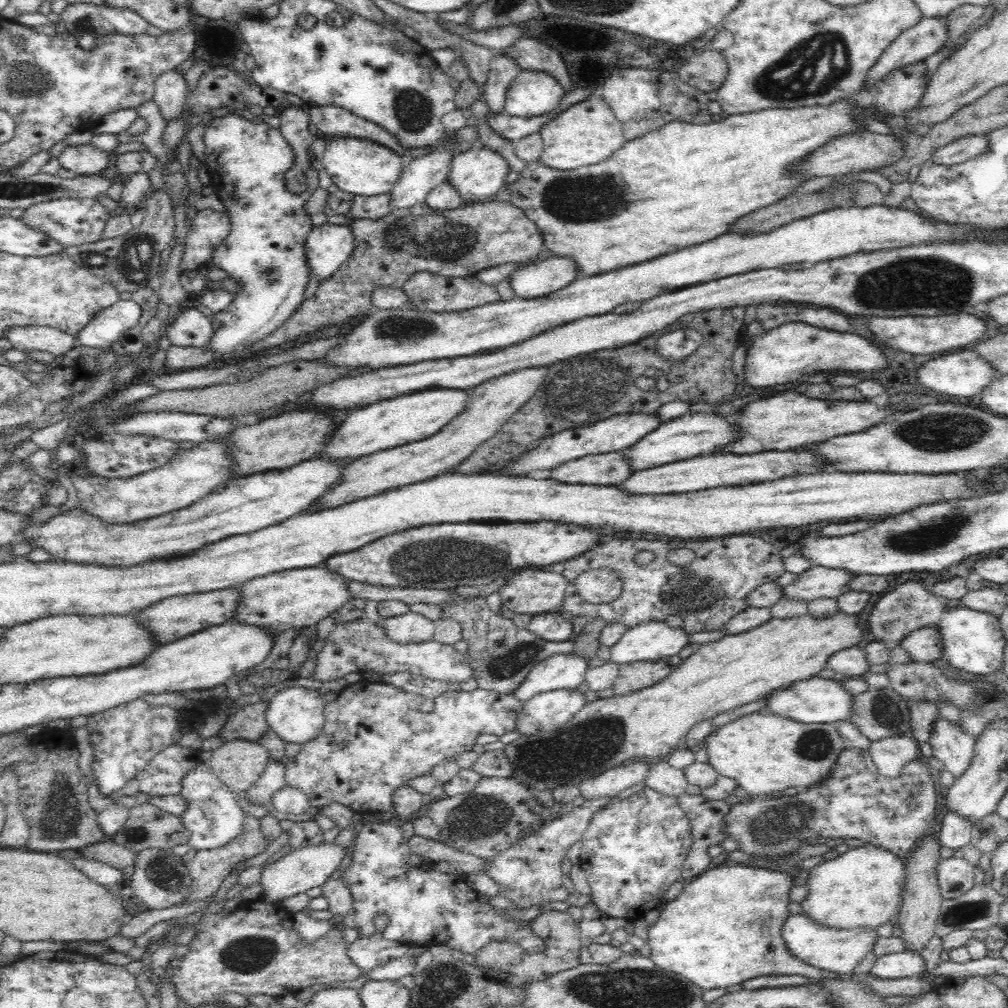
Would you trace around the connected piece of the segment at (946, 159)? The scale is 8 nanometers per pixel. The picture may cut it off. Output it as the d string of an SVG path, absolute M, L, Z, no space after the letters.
M970 135L938 147L930 156L930 161L944 166L958 165L984 152L988 146L986 135Z

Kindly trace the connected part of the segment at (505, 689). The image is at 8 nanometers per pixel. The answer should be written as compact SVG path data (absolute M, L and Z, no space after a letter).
M484 597L462 598L452 604L440 606L440 618L456 619L462 627L462 639L468 644L464 652L466 661L472 667L472 678L479 688L492 690L501 694L513 694L524 681L526 674L538 662L555 654L568 654L574 650L573 642L552 642L544 640L527 628L518 627L512 619L493 612Z

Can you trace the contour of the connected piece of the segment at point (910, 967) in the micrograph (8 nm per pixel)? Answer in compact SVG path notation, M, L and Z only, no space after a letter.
M902 951L878 957L869 974L880 980L892 980L914 978L924 971L924 959L920 953Z

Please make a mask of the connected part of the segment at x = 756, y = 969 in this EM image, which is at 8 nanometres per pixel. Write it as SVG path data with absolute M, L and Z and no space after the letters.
M727 863L712 866L690 882L685 883L681 893L673 900L664 901L656 922L648 926L645 943L650 948L650 959L661 970L670 970L674 974L684 974L686 980L698 988L726 988L733 984L746 982L758 976L804 976L809 980L837 978L836 974L823 972L814 966L808 966L786 949L786 943L780 935L780 926L788 918L788 890L794 886L794 878L786 872L764 868Z

